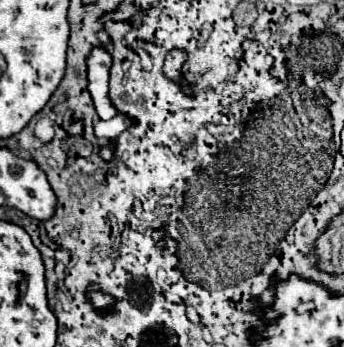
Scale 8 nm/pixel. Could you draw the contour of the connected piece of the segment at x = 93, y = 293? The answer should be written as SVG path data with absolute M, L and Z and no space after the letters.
M87 290L85 296L87 296L89 304L93 306L93 310L99 314L111 314L115 308L115 302L117 302L111 294L107 294L103 290Z

